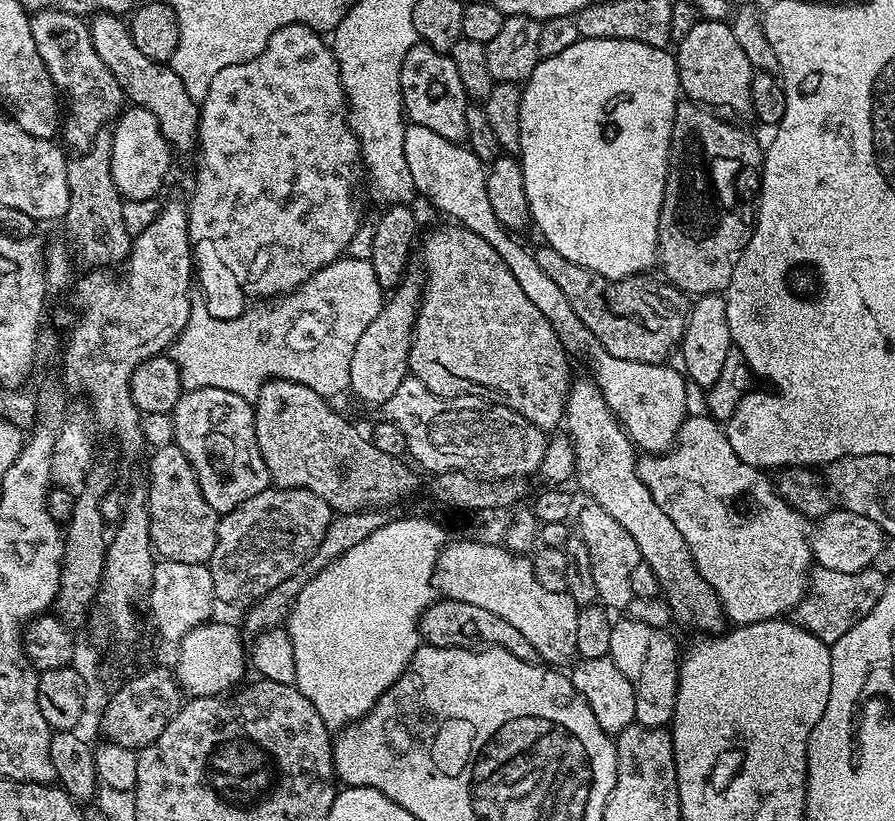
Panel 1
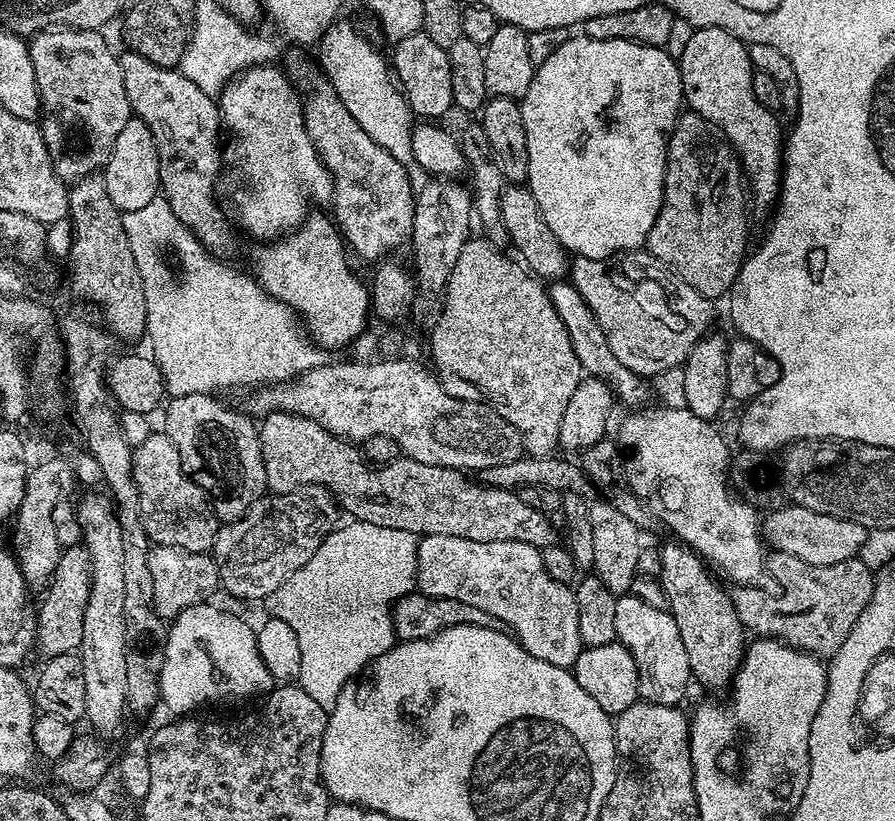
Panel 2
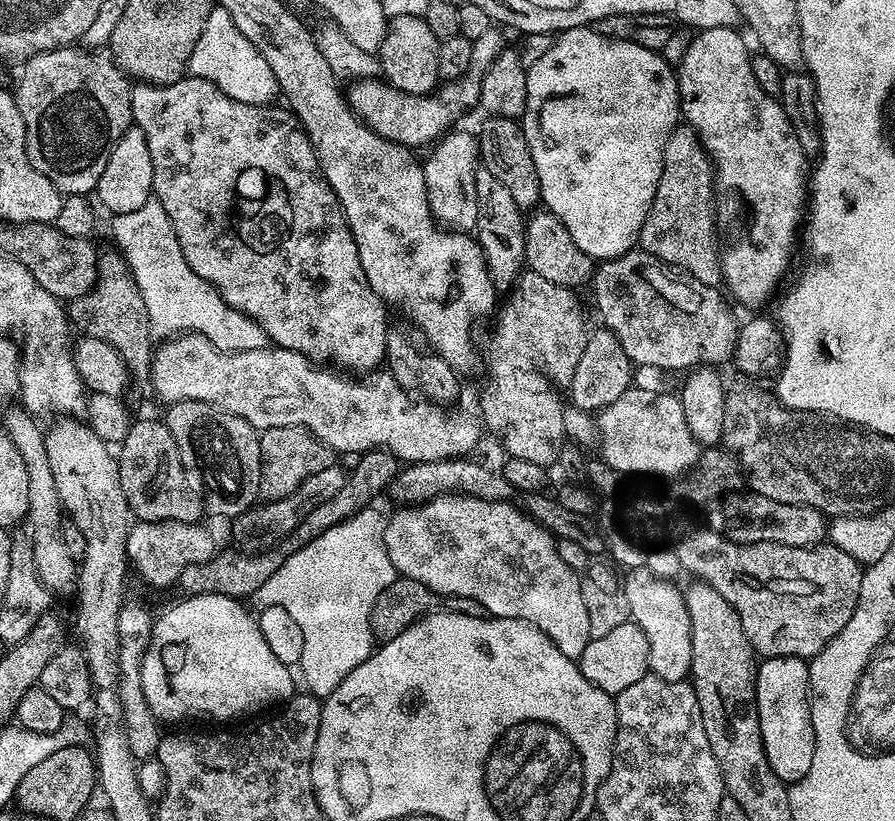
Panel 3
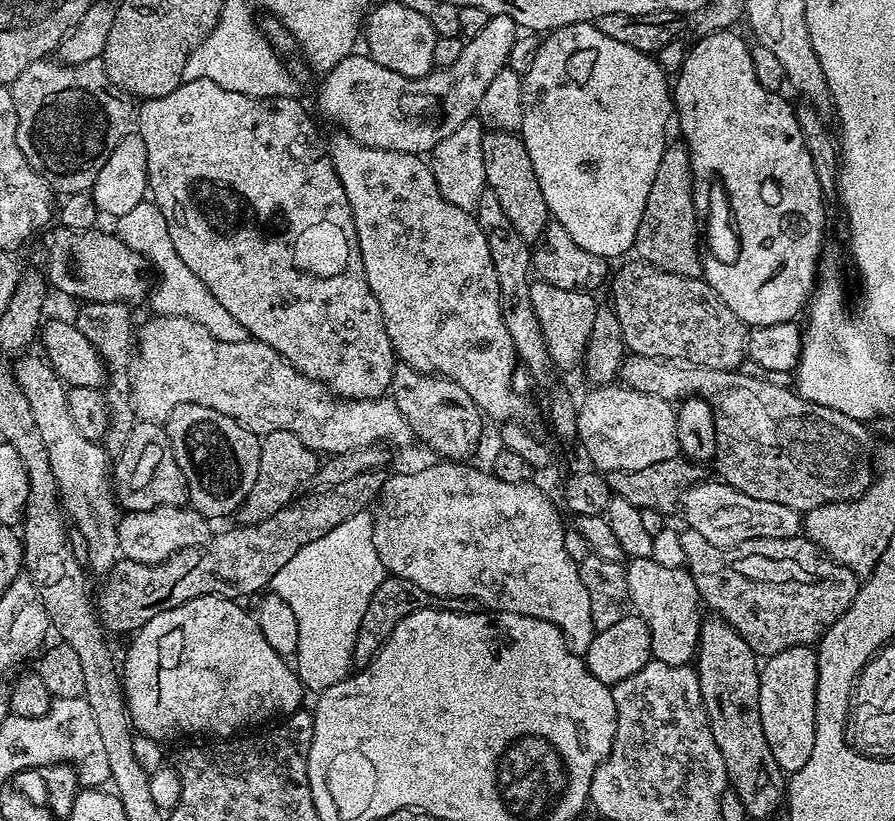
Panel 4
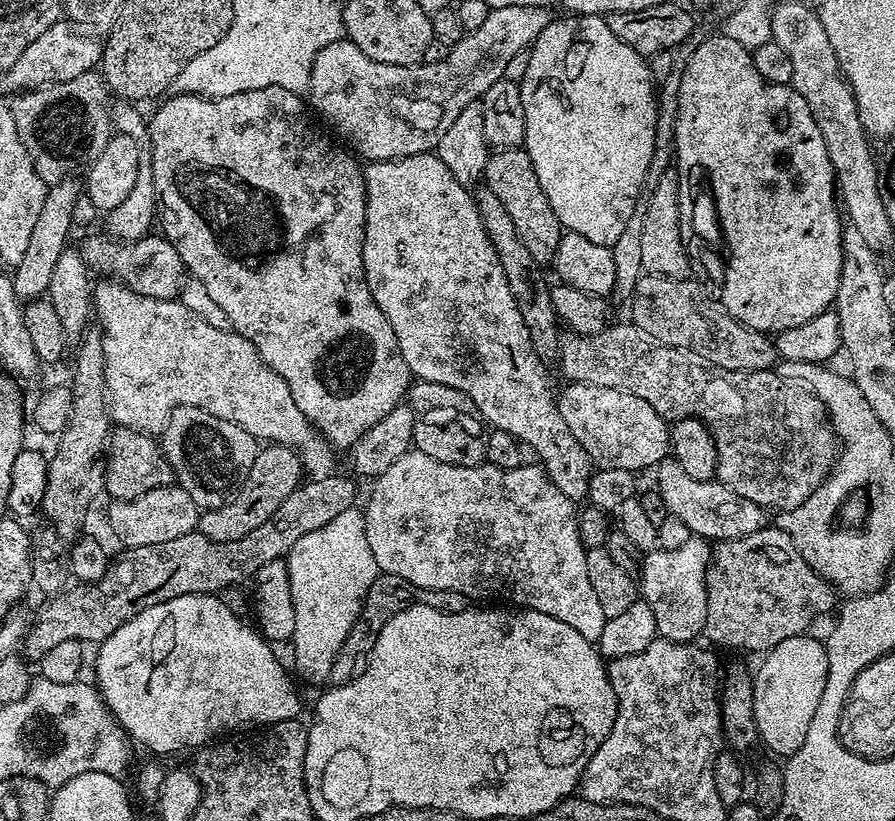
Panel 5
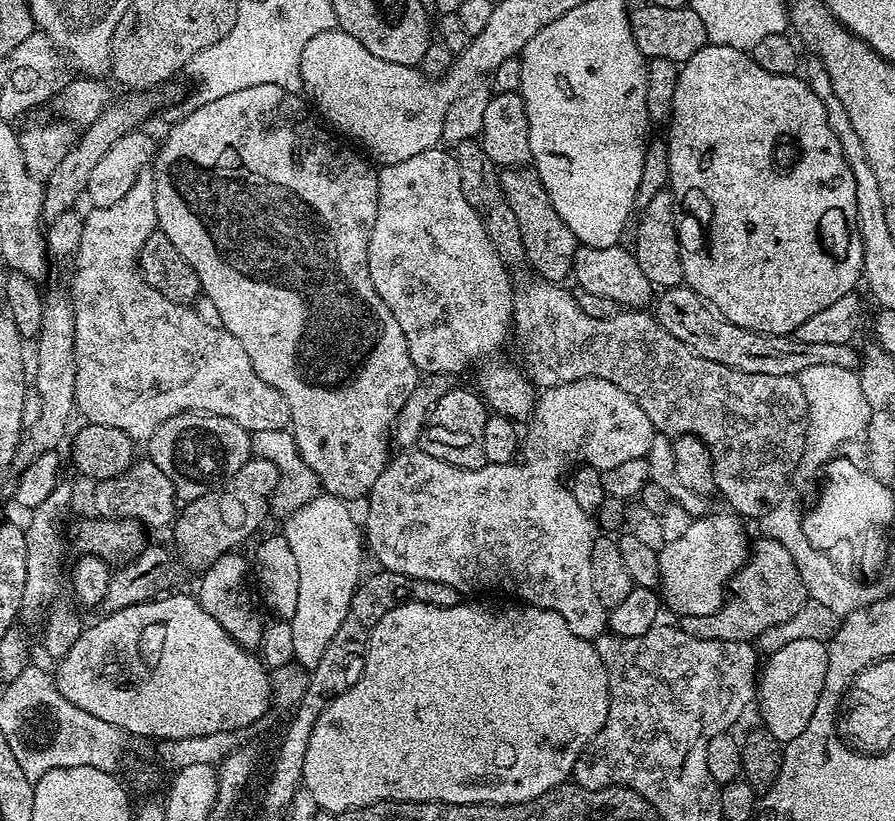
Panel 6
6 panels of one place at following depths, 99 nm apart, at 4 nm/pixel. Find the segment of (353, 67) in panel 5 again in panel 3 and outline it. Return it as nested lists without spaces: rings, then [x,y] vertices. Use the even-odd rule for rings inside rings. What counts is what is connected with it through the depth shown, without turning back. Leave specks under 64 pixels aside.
[[[493,27],[486,30],[482,38],[472,41],[472,70],[462,80],[441,83],[435,92],[426,96],[405,96],[387,82],[376,80],[360,82],[351,87],[354,89],[350,88],[346,94],[353,112],[382,138],[392,140],[396,144],[431,145],[467,108],[477,107],[480,104],[480,79],[490,66],[490,62],[494,62],[494,58],[506,44],[503,36],[505,33],[499,31]]]

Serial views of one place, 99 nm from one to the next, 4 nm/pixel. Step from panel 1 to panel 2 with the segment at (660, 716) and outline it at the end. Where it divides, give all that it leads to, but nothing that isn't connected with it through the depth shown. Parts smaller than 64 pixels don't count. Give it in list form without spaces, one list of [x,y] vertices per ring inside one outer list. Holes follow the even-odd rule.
[[[620,594],[614,606],[616,640],[625,644],[634,654],[638,666],[640,700],[649,704],[679,705],[688,692],[692,680],[690,658],[686,658],[686,646],[682,646],[682,634],[678,634],[678,622],[674,622],[667,608],[650,606],[635,594]]]

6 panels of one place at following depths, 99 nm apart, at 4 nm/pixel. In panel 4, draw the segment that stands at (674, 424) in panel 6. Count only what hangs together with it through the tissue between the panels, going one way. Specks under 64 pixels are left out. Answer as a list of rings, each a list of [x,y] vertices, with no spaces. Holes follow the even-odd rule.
[[[635,354],[625,355],[624,365],[620,367],[619,379],[627,387],[638,390],[642,394],[654,394],[658,398],[669,402],[679,402],[688,396],[700,396],[714,410],[714,426],[716,427],[716,454],[714,464],[720,467],[719,479],[725,484],[734,486],[734,490],[742,490],[742,494],[750,494],[750,498],[762,498],[766,502],[778,502],[782,506],[790,506],[790,510],[798,510],[801,514],[814,510],[818,506],[833,504],[839,500],[856,500],[872,484],[874,479],[874,460],[872,464],[872,436],[868,433],[869,425],[863,420],[855,420],[830,406],[818,406],[806,398],[802,398],[799,392],[791,387],[783,388],[775,384],[775,379],[765,378],[763,375],[751,376],[745,370],[714,370],[701,364],[691,364],[688,360],[668,360],[665,356],[638,356]]]

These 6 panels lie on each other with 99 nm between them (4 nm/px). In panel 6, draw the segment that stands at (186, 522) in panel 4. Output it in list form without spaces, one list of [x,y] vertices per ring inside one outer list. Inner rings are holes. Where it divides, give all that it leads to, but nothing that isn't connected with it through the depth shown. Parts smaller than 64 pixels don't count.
[[[147,458],[137,459],[122,474],[118,474],[109,480],[99,481],[93,488],[96,489],[92,492],[92,504],[96,507],[95,515],[100,518],[138,520],[145,529],[151,530],[151,528],[164,527],[167,529],[178,515],[176,487],[172,485],[170,478],[166,478],[166,474],[162,474],[162,470],[158,470],[158,466],[154,466],[154,462]]]

